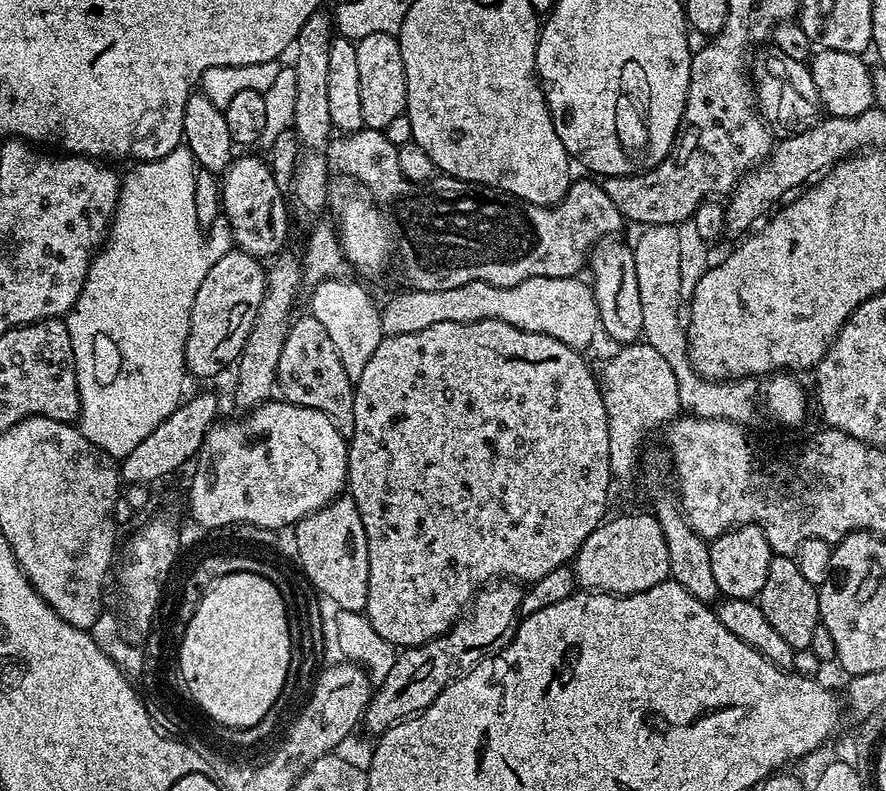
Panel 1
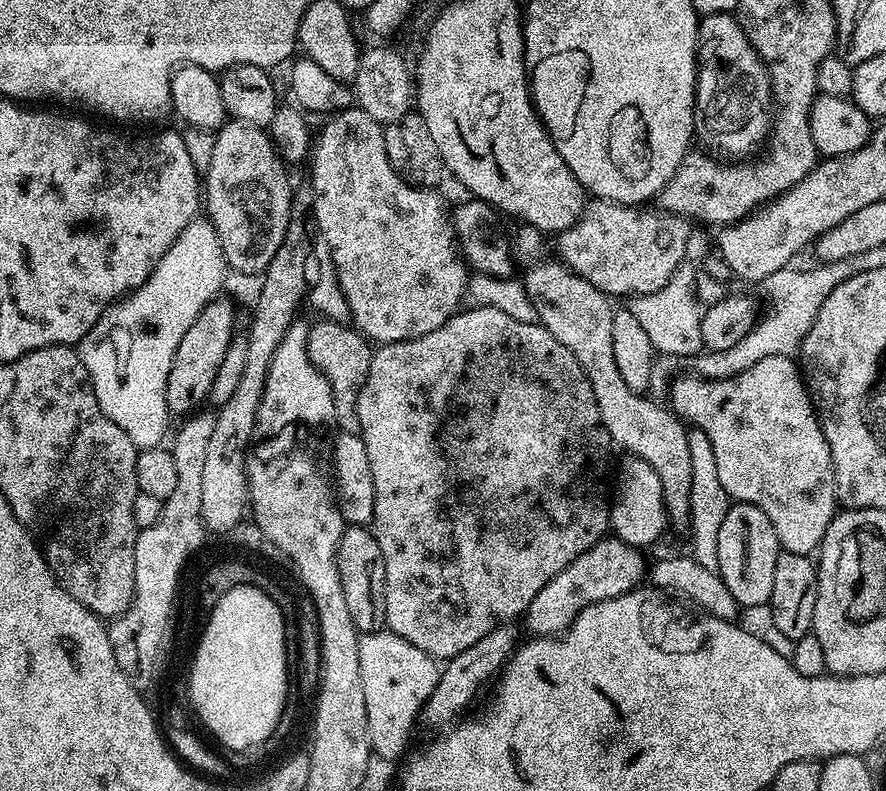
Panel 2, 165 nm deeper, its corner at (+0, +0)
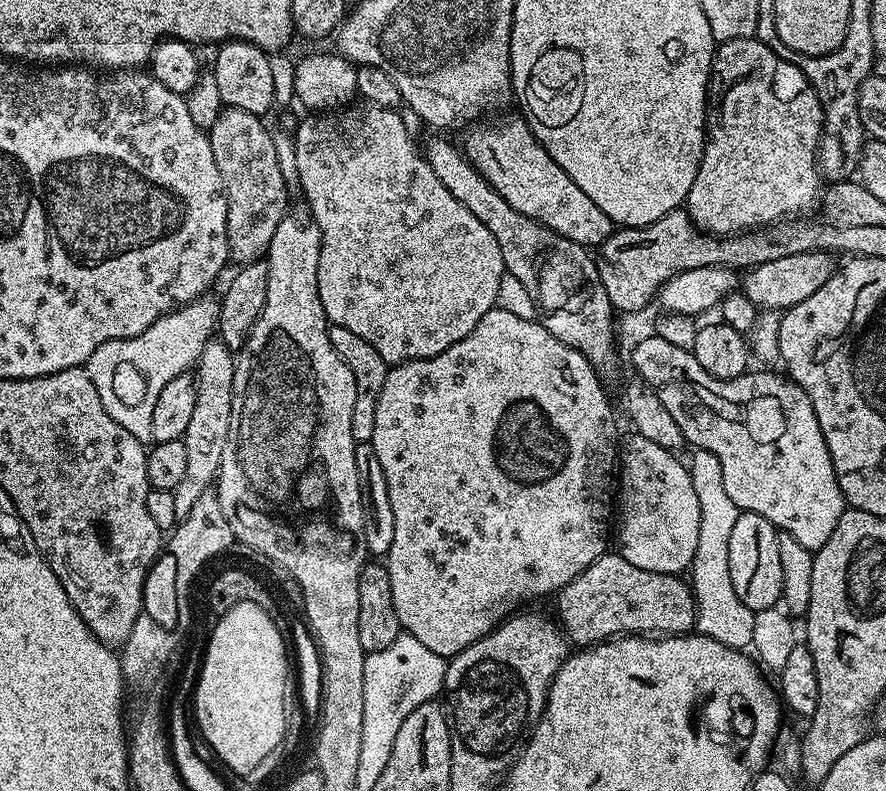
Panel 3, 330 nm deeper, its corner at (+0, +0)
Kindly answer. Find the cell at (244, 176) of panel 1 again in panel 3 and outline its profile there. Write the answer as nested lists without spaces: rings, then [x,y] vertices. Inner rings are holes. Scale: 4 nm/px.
[[[225,107],[218,122],[214,122],[208,132],[208,141],[214,150],[214,162],[218,162],[218,174],[222,174],[228,203],[228,255],[240,266],[259,261],[267,253],[270,238],[274,238],[278,222],[282,222],[290,207],[290,193],[279,170],[273,133],[264,123],[261,117],[246,110]]]

